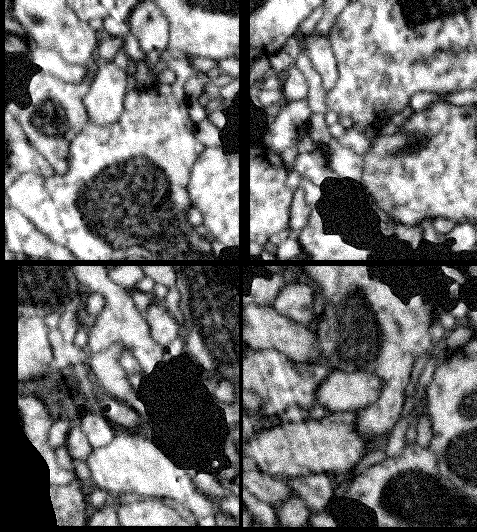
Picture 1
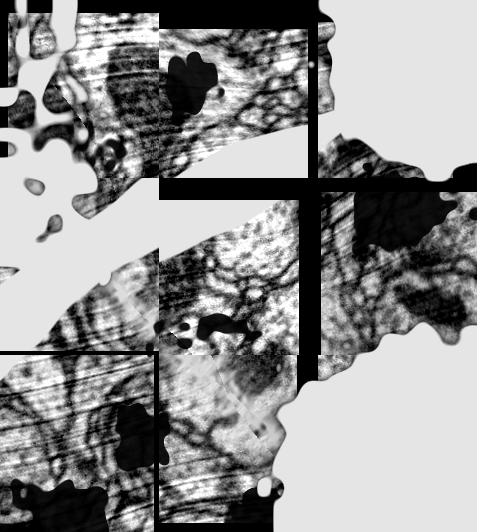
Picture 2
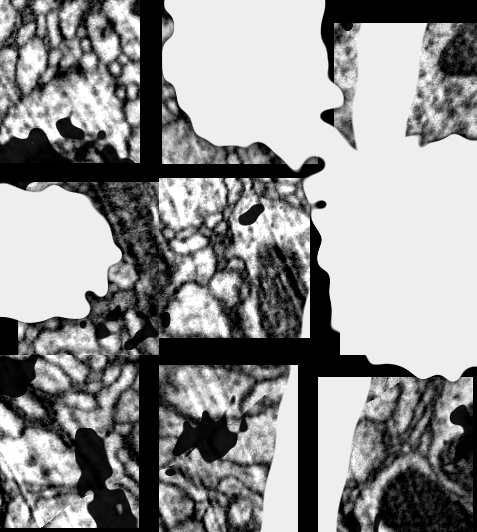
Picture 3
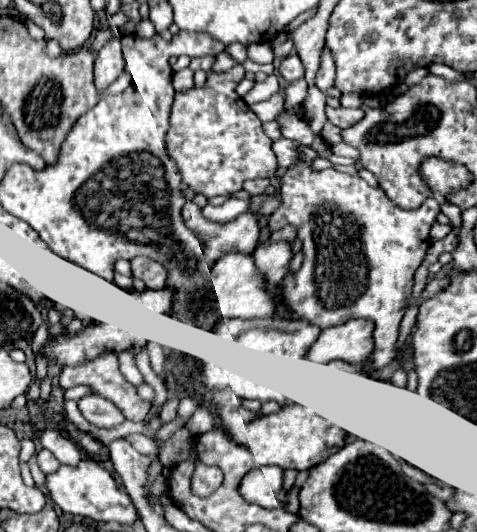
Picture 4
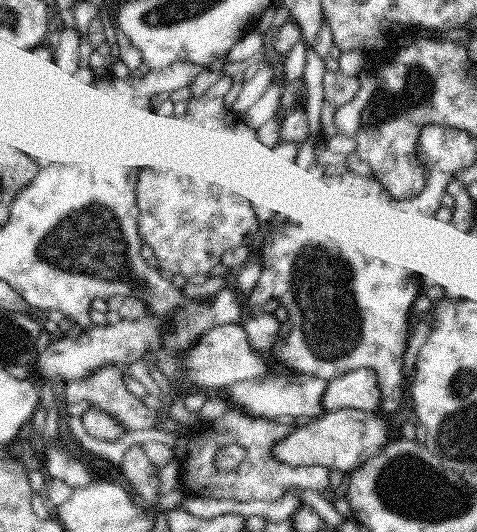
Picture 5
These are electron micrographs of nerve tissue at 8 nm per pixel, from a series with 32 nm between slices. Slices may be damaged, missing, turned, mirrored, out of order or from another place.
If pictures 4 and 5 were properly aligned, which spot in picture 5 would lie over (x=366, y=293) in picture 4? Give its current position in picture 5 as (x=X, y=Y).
(x=361, y=345)

